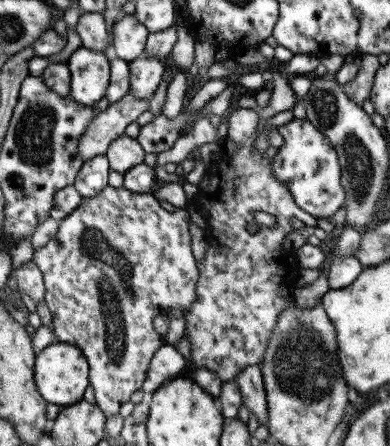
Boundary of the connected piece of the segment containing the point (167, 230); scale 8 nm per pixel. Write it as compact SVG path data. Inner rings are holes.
M108 184L102 188L95 196L84 198L72 215L58 221L58 229L55 237L40 248L33 248L32 261L39 272L41 272L44 287L44 303L49 309L53 334L58 342L71 344L77 347L86 358L88 364L88 381L93 387L95 404L101 409L104 417L117 414L119 406L128 402L130 394L137 389L142 388L142 382L146 375L146 370L152 357L152 354L165 344L164 337L161 337L153 330L152 320L157 314L165 313L171 308L178 308L183 315L188 313L193 301L196 299L195 284L198 279L198 270L196 261L191 254L189 235L189 212L182 208L176 208L173 211L163 209L157 199L149 193L134 193L129 189L113 188Z

